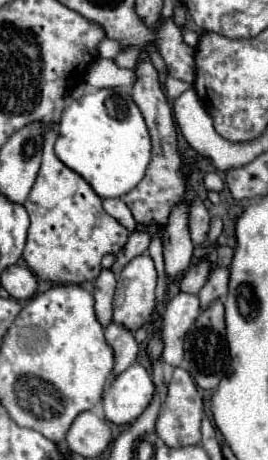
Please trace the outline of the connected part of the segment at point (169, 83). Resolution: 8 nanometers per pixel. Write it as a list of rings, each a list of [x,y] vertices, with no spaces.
[[[170,76],[164,80],[164,90],[166,90],[168,98],[178,98],[188,88],[192,88],[192,86],[186,84],[186,82],[182,82],[182,80],[172,80]]]

